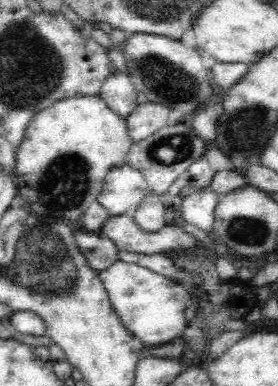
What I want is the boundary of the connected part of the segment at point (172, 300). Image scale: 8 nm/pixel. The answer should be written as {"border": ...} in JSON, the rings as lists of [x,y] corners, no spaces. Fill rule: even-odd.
{"border":[[[116,260],[110,267],[99,271],[98,275],[123,327],[142,340],[146,347],[164,345],[182,336],[187,325],[184,311],[192,303],[185,284],[150,271],[144,266],[122,260]]]}

